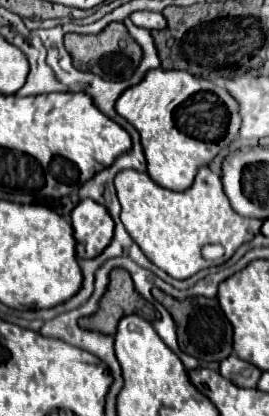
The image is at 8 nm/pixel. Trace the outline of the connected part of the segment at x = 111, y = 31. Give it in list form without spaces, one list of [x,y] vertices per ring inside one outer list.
[[[113,22],[103,32],[91,36],[91,34],[67,34],[65,36],[67,52],[73,58],[73,66],[77,70],[93,70],[105,80],[127,80],[131,78],[133,70],[139,66],[143,52],[141,46],[129,36],[125,24]]]

